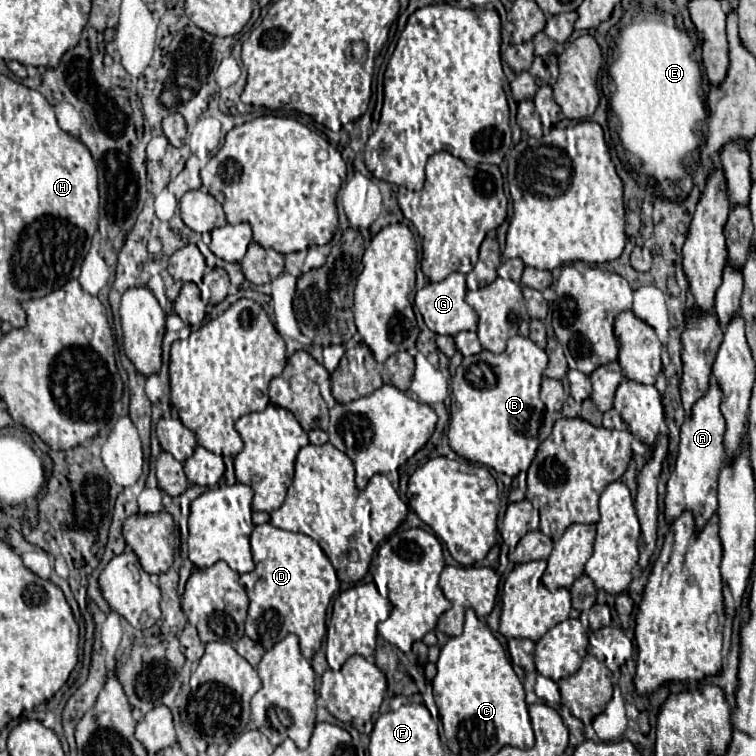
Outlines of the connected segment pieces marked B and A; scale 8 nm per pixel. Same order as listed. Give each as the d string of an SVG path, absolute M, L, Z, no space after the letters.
M513 336L507 350L501 354L483 350L477 356L465 358L451 380L451 420L447 434L451 450L473 464L489 466L495 472L503 472L507 476L517 476L521 470L527 470L539 444L549 436L549 430L545 426L545 404L539 398L545 368L545 350L535 346L525 336Z
M711 382L705 396L699 398L691 408L691 418L681 426L681 442L679 454L675 462L675 470L667 482L665 496L665 514L669 520L675 520L683 510L691 510L695 516L697 528L703 528L705 522L717 512L717 478L721 464L725 460L723 434L725 434L725 418L719 410L721 404L721 388L717 382Z

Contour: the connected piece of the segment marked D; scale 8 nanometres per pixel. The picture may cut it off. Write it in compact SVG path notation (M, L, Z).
M261 524L253 528L251 550L255 570L241 575L239 580L251 602L245 634L269 650L273 644L293 632L299 636L303 656L313 658L327 634L325 620L329 600L340 591L340 580L335 568L313 538L307 534L275 528L273 524Z

